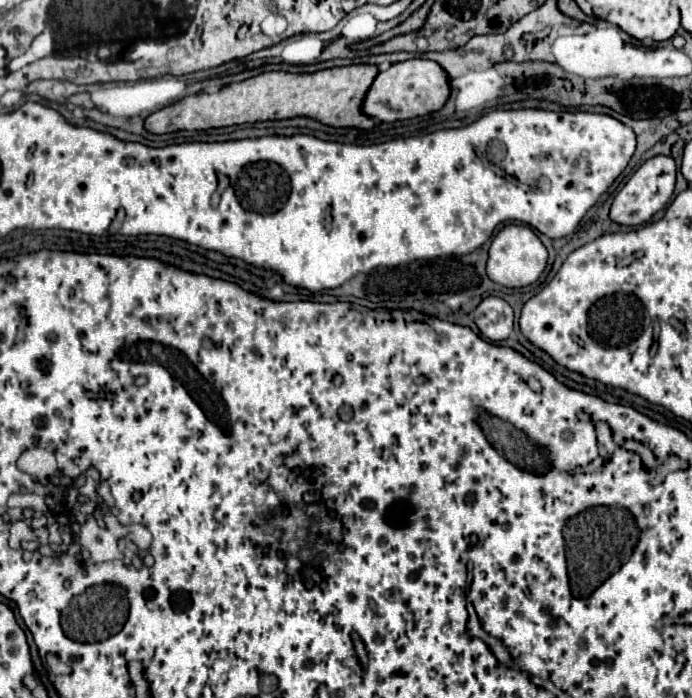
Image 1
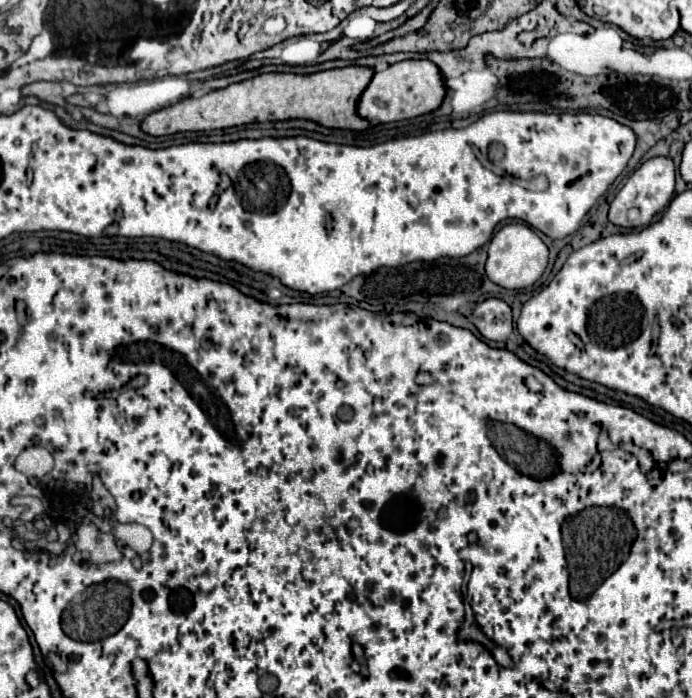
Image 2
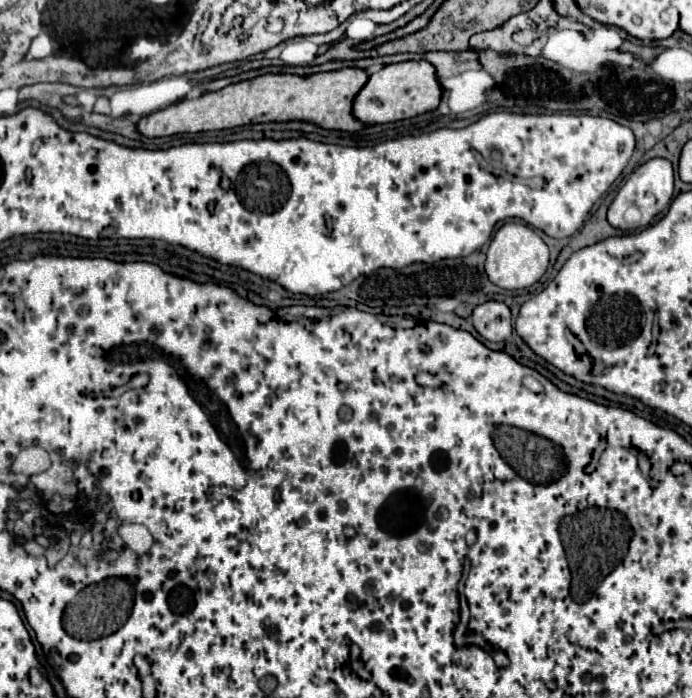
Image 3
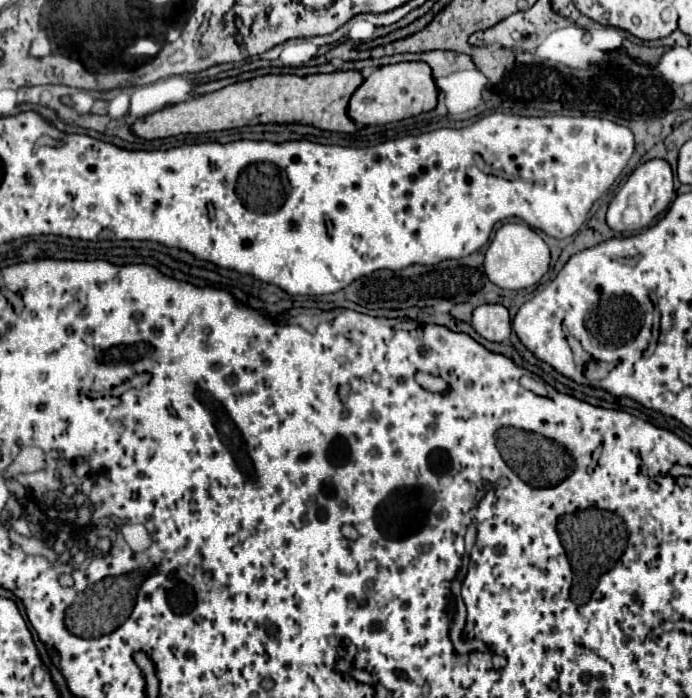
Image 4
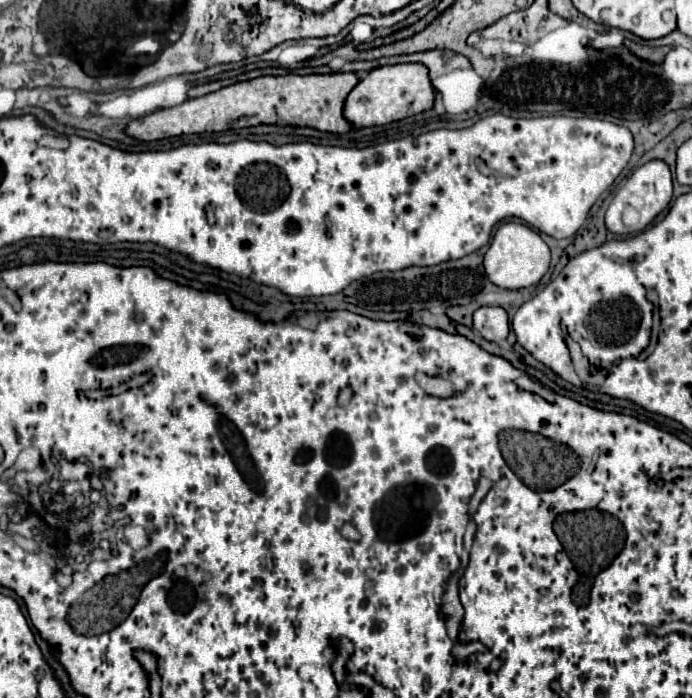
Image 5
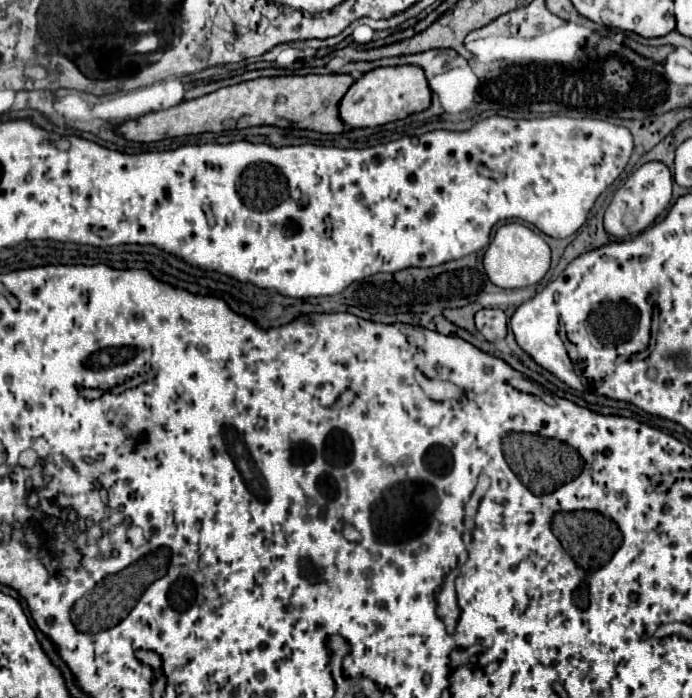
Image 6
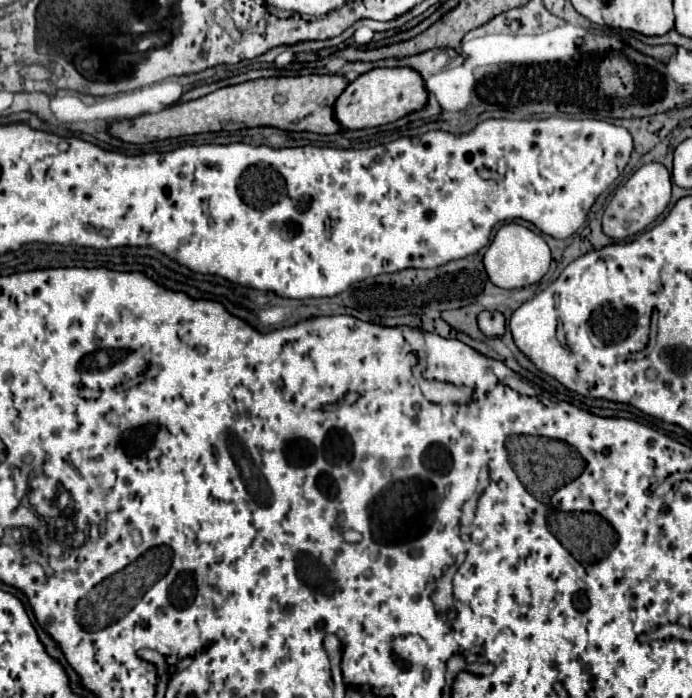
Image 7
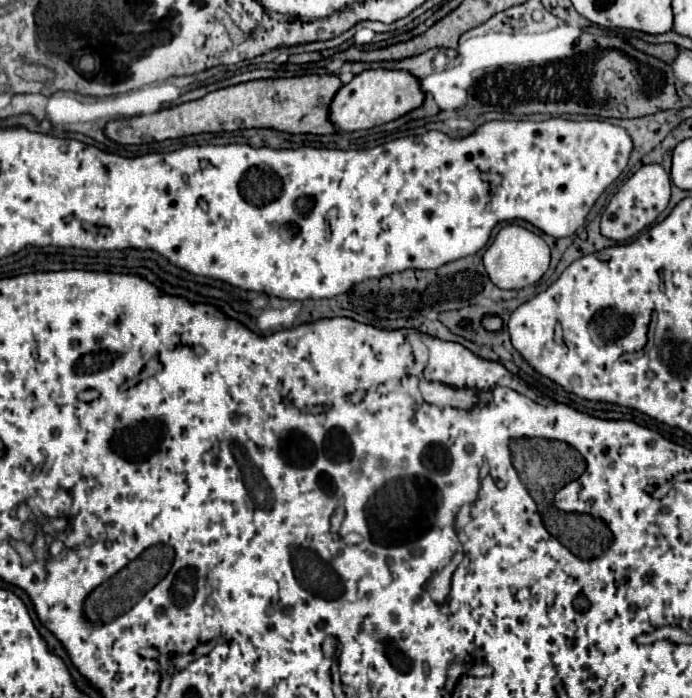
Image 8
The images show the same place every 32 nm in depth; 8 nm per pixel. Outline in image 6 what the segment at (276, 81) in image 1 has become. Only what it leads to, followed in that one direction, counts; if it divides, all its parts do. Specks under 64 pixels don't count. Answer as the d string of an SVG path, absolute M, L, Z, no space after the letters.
M326 74L326 76L278 76L278 78L256 78L250 82L220 88L196 100L180 102L168 110L150 112L134 120L126 120L116 128L126 140L132 142L156 142L164 138L176 138L200 132L224 132L240 130L250 126L278 126L278 128L298 128L314 130L322 134L340 134L346 130L338 116L340 98L352 86L348 74Z

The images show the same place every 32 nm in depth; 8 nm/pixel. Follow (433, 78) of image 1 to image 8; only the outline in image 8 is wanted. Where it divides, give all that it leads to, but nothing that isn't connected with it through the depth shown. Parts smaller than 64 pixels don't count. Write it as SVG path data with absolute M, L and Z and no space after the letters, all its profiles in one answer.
M364 70L356 74L348 84L338 90L338 96L330 102L330 122L344 132L374 128L396 120L424 102L420 80L400 70Z

